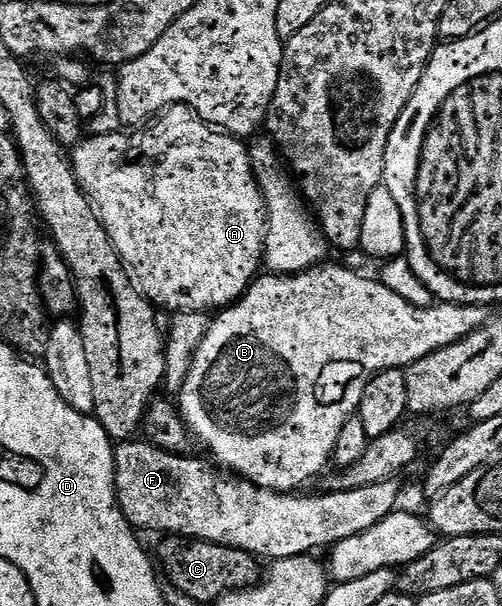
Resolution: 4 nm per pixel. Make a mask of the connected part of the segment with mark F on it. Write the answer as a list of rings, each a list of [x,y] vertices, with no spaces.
[[[148,441],[137,442],[118,442],[113,456],[117,503],[126,521],[142,532],[165,531],[161,533],[166,536],[179,535],[239,548],[272,561],[332,548],[339,541],[371,529],[398,506],[397,479],[361,489],[303,497],[265,490],[244,477],[223,474],[208,460],[185,459],[189,457],[165,451]]]

